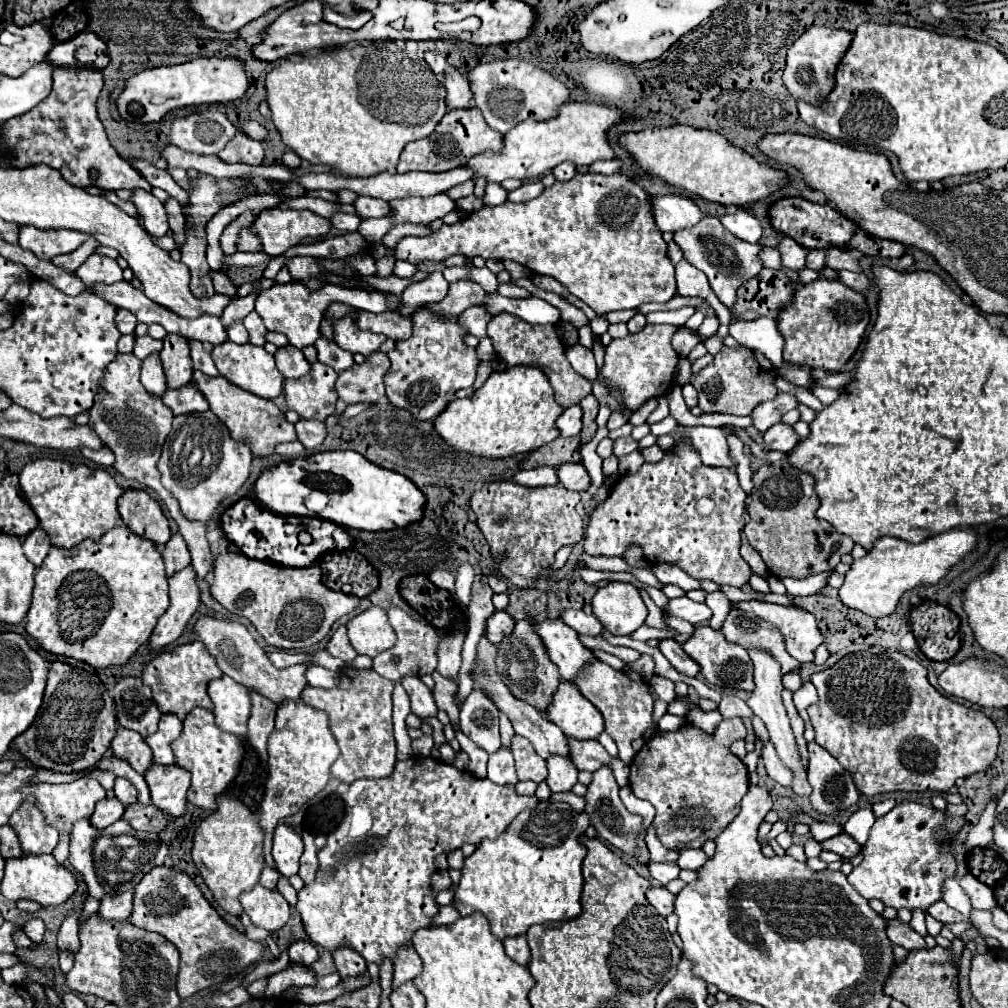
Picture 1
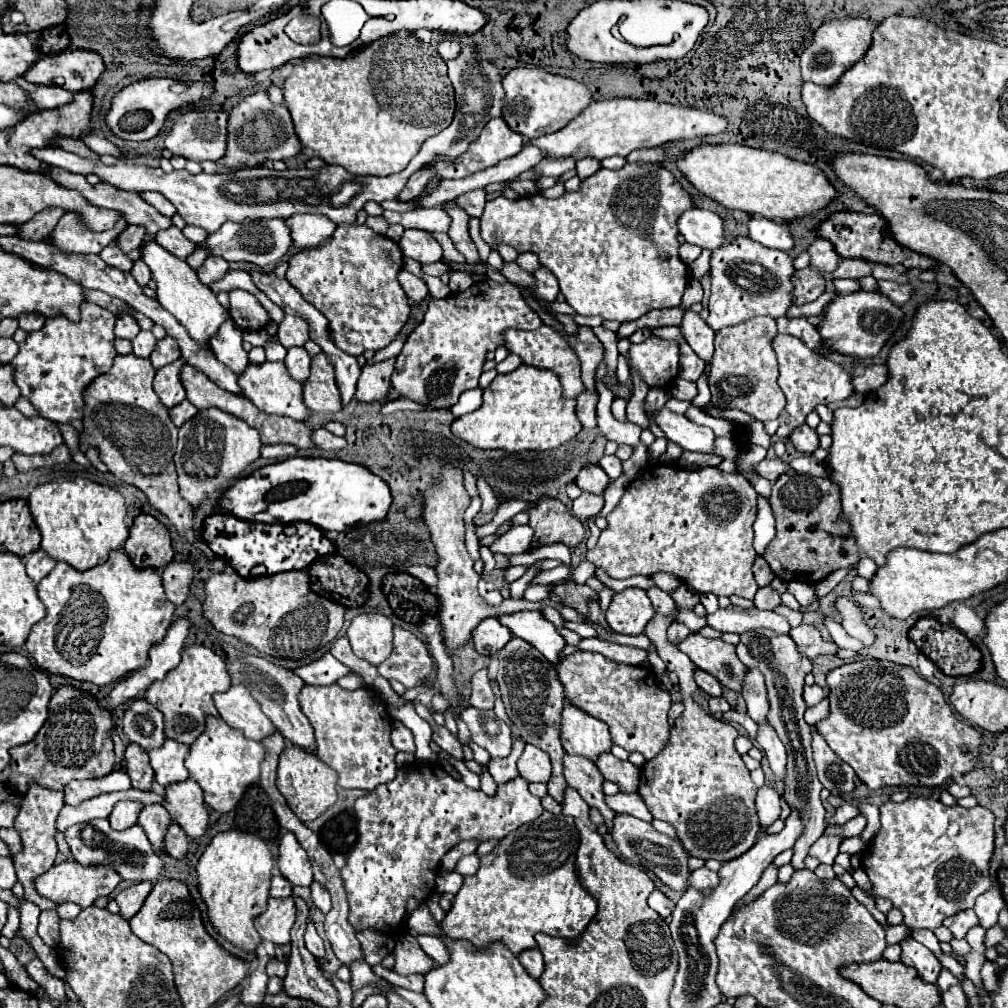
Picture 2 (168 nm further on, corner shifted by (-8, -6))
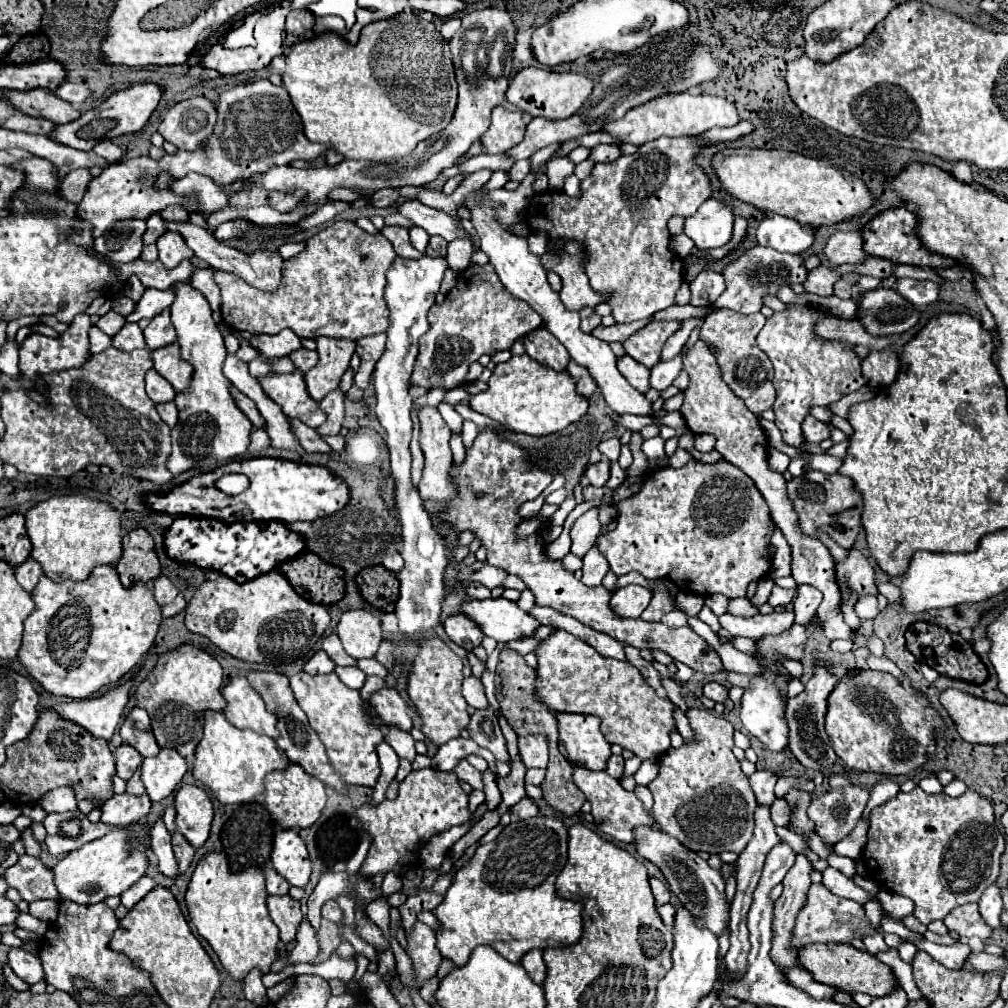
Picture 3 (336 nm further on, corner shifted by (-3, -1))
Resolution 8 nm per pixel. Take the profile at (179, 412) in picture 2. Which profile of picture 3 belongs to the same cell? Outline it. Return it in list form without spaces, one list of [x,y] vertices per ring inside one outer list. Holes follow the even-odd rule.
[[[170,401],[170,403],[158,403],[156,405],[156,411],[158,415],[162,417],[162,421],[168,425],[168,427],[174,427],[176,421],[178,421],[178,409],[176,405]]]

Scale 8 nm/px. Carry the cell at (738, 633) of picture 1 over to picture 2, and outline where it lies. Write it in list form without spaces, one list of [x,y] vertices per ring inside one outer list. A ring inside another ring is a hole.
[[[749,630],[741,634],[741,642],[737,644],[737,656],[743,664],[749,668],[757,668],[763,672],[765,682],[767,682],[767,692],[769,692],[769,724],[775,728],[779,734],[781,742],[787,748],[787,788],[785,788],[785,800],[789,806],[799,806],[803,812],[805,820],[805,832],[801,834],[799,842],[793,846],[793,868],[805,868],[803,860],[811,848],[811,844],[825,832],[825,808],[821,804],[819,792],[823,790],[821,782],[817,780],[817,770],[813,762],[813,750],[811,750],[811,730],[809,724],[803,720],[803,714],[807,710],[807,704],[803,700],[803,678],[811,672],[811,662],[799,654],[795,642],[791,636],[775,634],[771,630]]]

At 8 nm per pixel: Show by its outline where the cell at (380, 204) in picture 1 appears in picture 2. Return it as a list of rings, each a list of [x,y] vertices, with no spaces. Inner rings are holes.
[[[443,208],[431,210],[411,210],[411,212],[391,212],[385,210],[383,218],[389,224],[401,224],[403,228],[419,228],[425,232],[447,232],[451,226],[451,218]]]

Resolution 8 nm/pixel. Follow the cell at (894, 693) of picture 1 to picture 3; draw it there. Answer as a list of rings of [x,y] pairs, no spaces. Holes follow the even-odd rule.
[[[856,671],[852,679],[840,679],[828,701],[826,733],[830,745],[844,767],[856,771],[908,775],[926,763],[926,747],[942,729],[944,723],[926,697],[880,671]]]

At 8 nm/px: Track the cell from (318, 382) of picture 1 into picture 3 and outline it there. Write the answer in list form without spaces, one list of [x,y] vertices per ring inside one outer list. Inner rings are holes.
[[[318,337],[316,339],[318,347],[318,365],[314,369],[310,369],[306,373],[306,385],[308,385],[308,393],[314,401],[322,401],[330,391],[334,391],[342,379],[342,375],[346,373],[348,365],[350,365],[350,357],[354,355],[354,341],[350,339],[332,339],[332,337]]]

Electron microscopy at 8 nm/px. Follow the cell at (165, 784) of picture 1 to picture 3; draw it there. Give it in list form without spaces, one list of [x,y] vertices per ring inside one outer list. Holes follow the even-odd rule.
[[[182,785],[176,793],[176,825],[192,847],[202,847],[208,839],[214,809],[208,793],[196,785]]]

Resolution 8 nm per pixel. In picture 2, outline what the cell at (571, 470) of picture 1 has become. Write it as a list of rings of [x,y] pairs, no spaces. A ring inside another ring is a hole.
[[[591,464],[591,466],[585,466],[585,468],[579,472],[579,476],[575,478],[575,484],[577,484],[583,492],[603,494],[603,490],[605,490],[607,484],[609,484],[609,478],[607,478],[607,474],[603,472],[601,466]]]

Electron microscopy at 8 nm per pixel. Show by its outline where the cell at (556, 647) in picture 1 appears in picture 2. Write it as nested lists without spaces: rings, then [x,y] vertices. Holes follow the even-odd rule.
[[[515,612],[509,616],[499,616],[499,622],[505,624],[513,636],[519,636],[521,640],[527,640],[531,646],[535,646],[549,662],[559,664],[567,642],[541,612]]]

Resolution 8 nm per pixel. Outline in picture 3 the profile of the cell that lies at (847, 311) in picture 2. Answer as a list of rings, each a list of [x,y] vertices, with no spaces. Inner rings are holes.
[[[880,287],[862,295],[858,319],[870,335],[900,335],[920,321],[920,311],[894,289]]]

